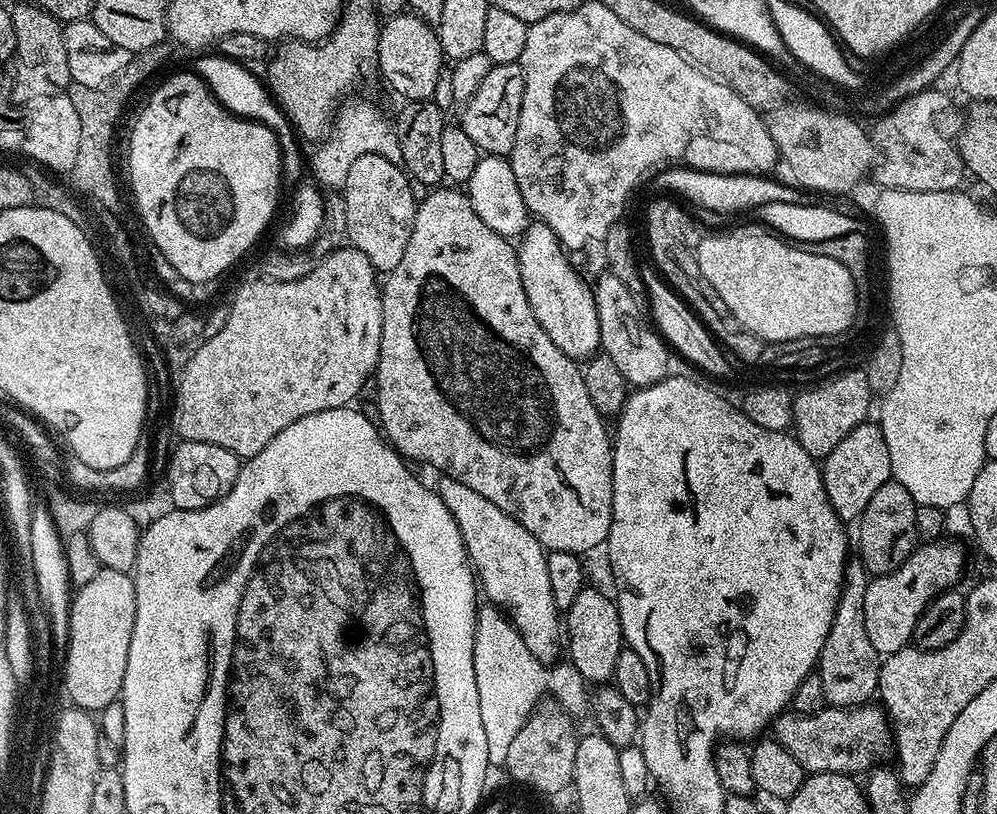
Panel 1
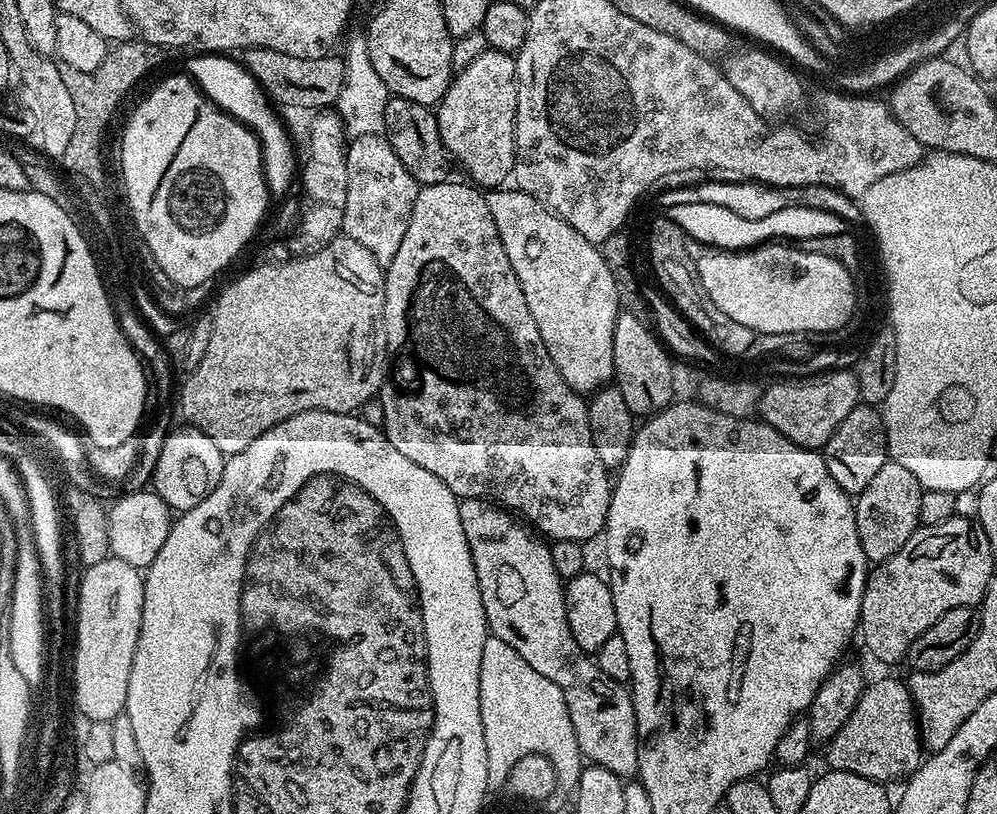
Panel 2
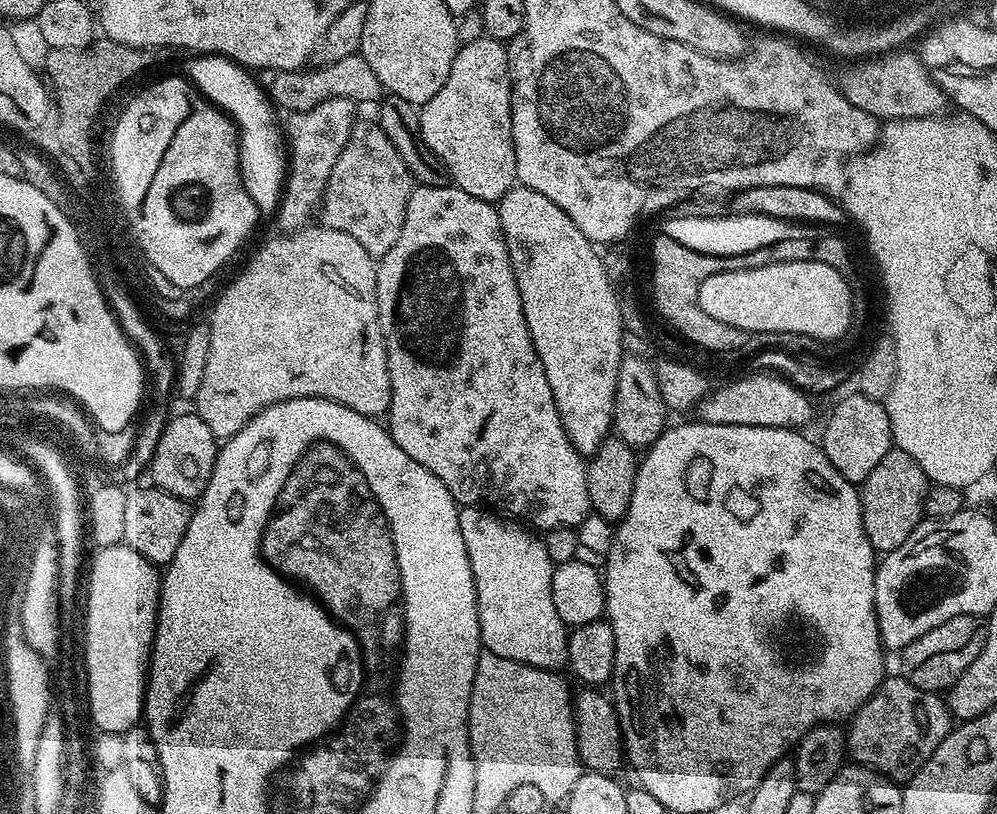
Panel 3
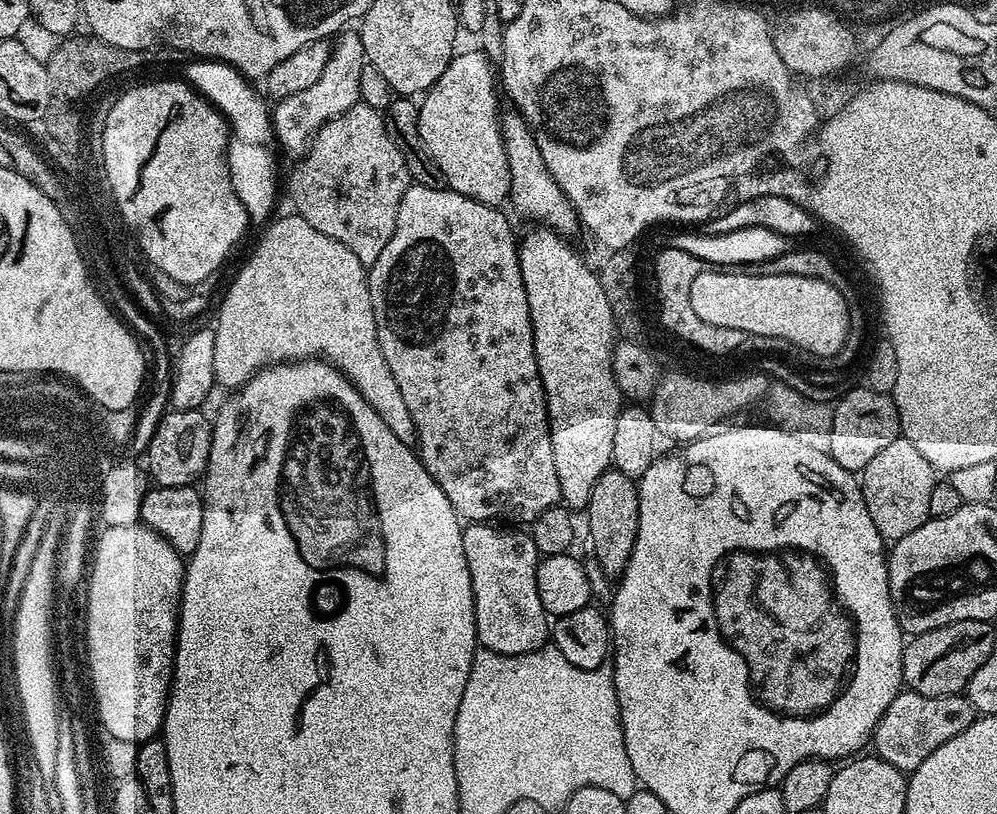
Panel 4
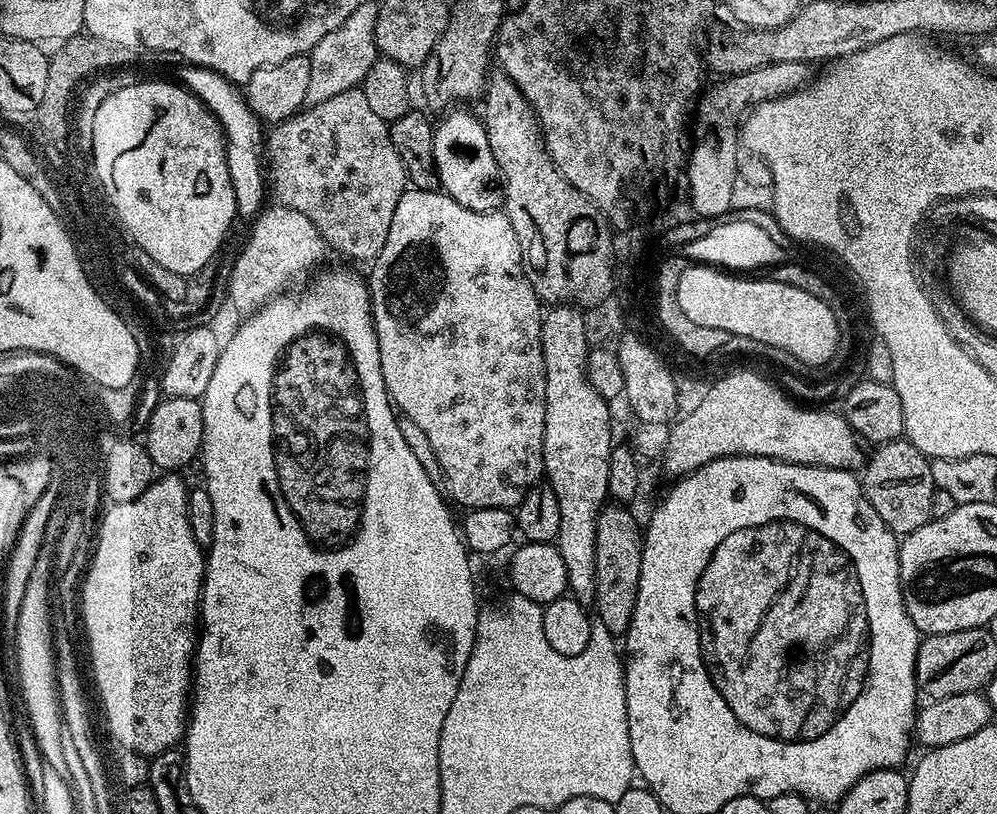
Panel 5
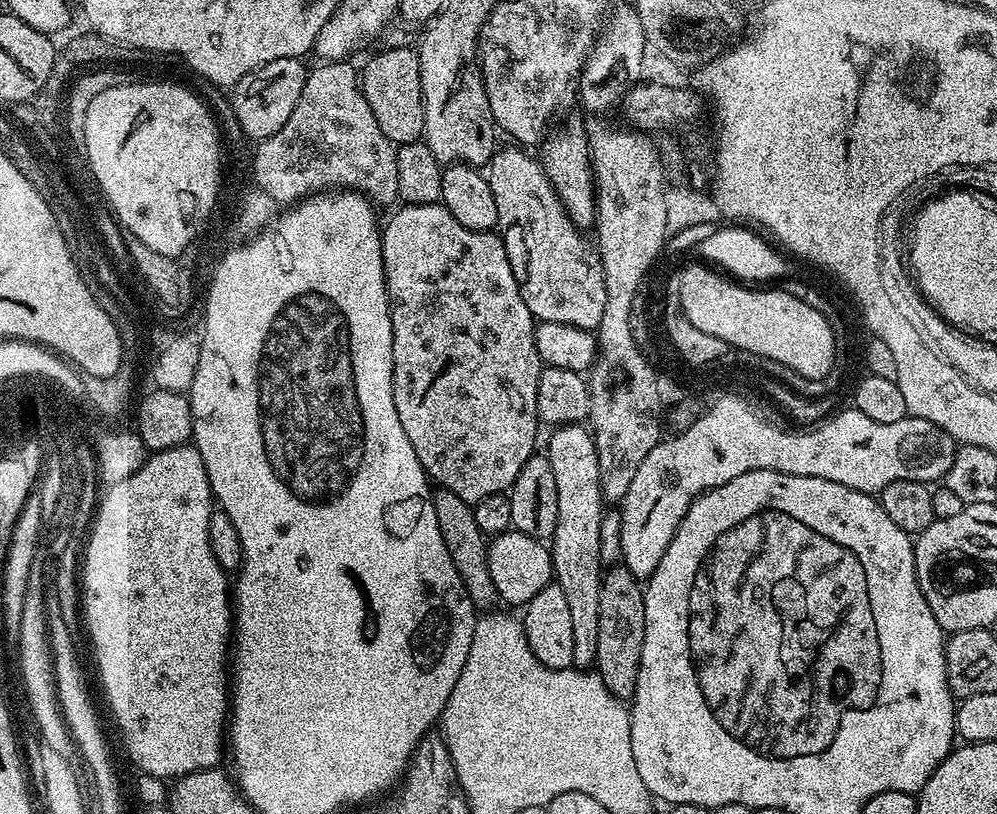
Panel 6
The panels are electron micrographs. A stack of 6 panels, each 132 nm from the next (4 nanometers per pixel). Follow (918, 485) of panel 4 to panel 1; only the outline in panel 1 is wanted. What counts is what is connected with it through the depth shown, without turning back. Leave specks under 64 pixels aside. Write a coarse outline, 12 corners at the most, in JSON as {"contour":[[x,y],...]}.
{"contour":[[886,481],[860,515],[858,559],[873,577],[918,547],[918,505]]}

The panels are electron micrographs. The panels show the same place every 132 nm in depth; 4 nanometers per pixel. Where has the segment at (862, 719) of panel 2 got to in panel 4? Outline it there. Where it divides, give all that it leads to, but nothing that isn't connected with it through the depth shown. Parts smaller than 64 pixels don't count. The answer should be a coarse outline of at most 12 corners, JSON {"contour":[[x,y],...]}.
{"contour":[[902,690],[873,730],[875,755],[922,766],[973,719],[967,695]]}

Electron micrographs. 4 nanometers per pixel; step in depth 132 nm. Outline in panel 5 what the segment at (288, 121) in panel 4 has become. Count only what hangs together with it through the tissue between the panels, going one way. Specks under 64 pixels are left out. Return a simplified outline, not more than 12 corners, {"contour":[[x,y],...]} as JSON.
{"contour":[[366,2],[307,53],[308,104],[359,88],[378,59]]}

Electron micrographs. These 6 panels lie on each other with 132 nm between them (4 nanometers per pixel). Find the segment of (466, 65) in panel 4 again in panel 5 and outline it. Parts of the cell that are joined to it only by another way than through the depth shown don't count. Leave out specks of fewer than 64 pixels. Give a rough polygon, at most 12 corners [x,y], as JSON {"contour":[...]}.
{"contour":[[452,110],[432,129],[440,188],[466,210],[504,203],[484,121]]}

